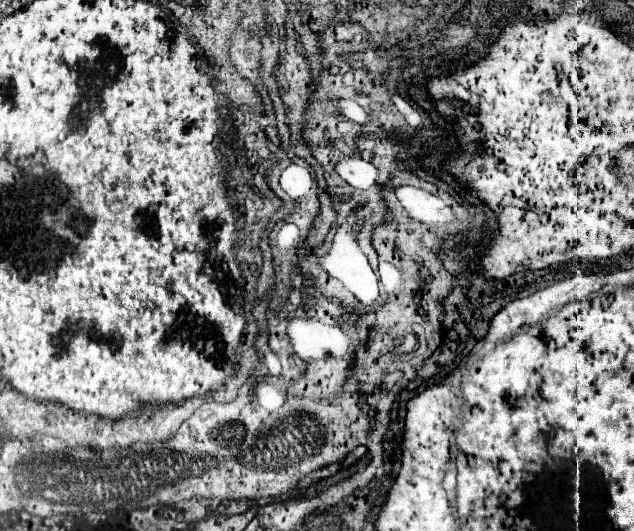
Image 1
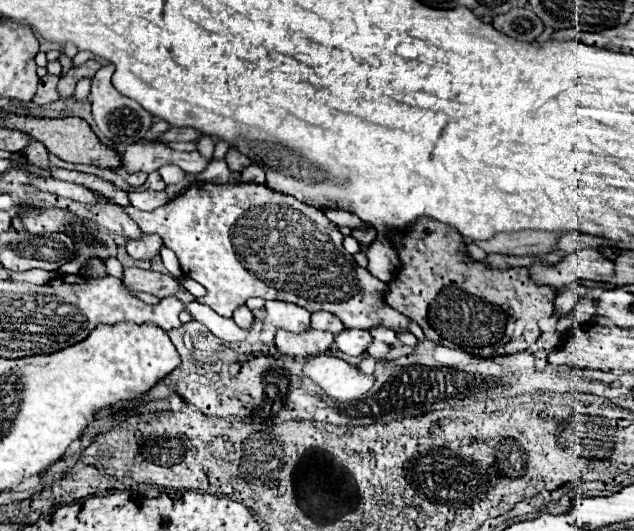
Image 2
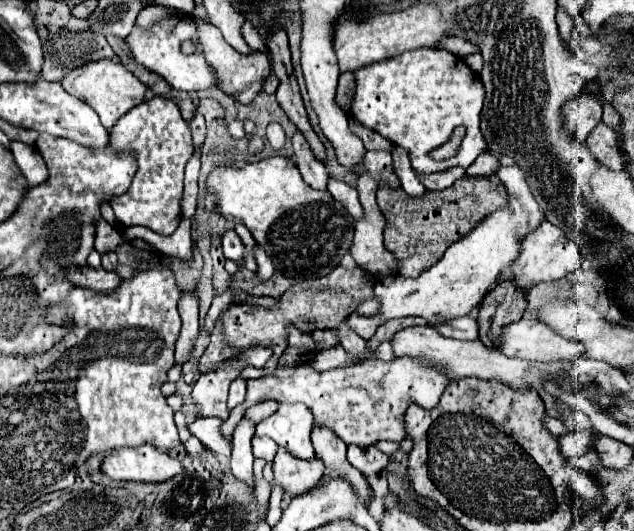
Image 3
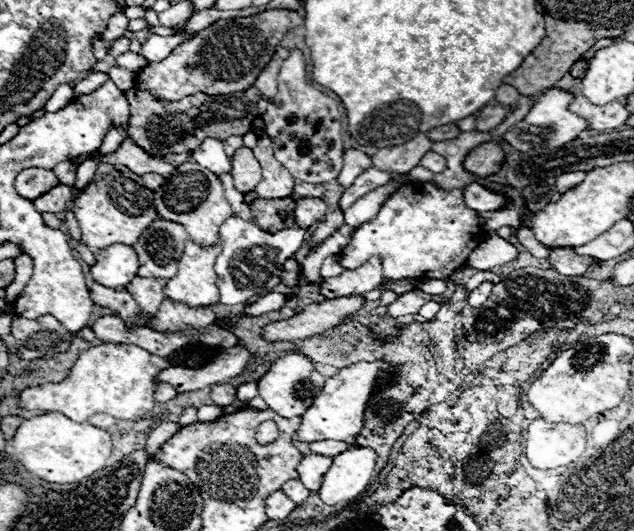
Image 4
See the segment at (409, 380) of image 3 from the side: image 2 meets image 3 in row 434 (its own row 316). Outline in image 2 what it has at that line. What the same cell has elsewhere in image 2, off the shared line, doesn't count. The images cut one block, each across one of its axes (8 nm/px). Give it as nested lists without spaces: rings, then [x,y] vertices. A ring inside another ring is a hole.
[[[196,182],[184,194],[172,198],[154,212],[142,212],[126,206],[124,212],[140,226],[144,234],[158,234],[180,260],[182,272],[206,288],[206,296],[198,298],[200,304],[210,306],[220,316],[232,318],[232,312],[248,298],[258,296],[264,300],[290,300],[310,312],[332,312],[346,328],[368,330],[372,326],[386,326],[396,332],[408,330],[408,318],[388,308],[382,294],[386,284],[374,278],[366,268],[354,264],[350,252],[342,246],[342,234],[322,210],[308,206],[288,194],[274,192],[264,184],[208,184]]]

